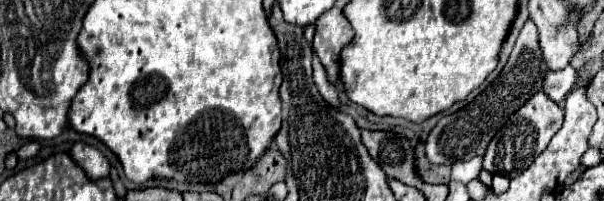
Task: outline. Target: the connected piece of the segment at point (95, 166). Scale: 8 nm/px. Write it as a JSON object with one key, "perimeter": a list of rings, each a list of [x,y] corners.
{"perimeter":[[[76,142],[70,150],[70,156],[74,158],[74,162],[88,174],[88,178],[92,180],[98,180],[98,178],[106,178],[108,172],[110,172],[110,164],[106,160],[106,156],[90,146],[90,144],[84,144],[84,142]]]}

